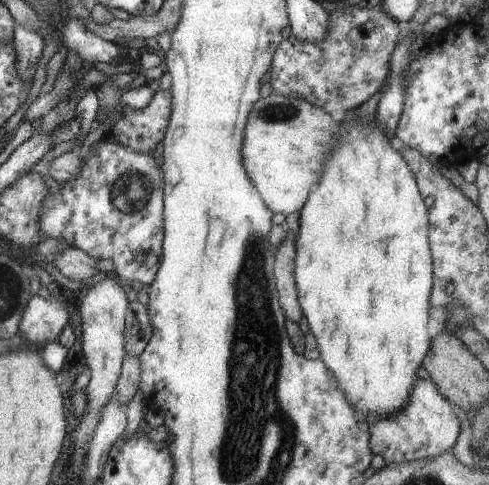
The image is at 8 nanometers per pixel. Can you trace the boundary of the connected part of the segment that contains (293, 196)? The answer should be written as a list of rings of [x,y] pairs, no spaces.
[[[272,94],[267,98],[260,98],[253,105],[243,135],[241,156],[250,183],[273,214],[282,213],[287,216],[301,210],[308,199],[308,192],[312,190],[312,184],[316,184],[320,178],[320,168],[334,140],[332,134],[336,132],[336,126],[338,122],[328,112],[303,99]]]

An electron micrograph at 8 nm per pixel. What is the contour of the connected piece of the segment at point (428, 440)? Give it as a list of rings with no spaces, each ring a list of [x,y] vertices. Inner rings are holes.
[[[419,377],[404,409],[387,417],[372,418],[369,426],[369,444],[374,455],[380,455],[386,463],[414,461],[442,455],[452,450],[460,434],[460,424],[453,410],[454,405],[438,393],[430,379]]]

